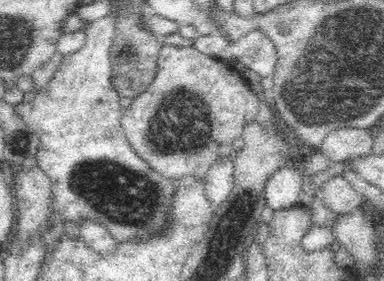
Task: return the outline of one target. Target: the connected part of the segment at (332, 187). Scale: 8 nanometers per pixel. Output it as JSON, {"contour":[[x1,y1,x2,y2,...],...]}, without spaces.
{"contour":[[342,175,324,181,318,191,320,191,318,197,324,201,324,205,326,205,330,211,334,211,336,215,338,215,338,213,354,211,356,207,360,207,360,205,366,201,366,197,360,195,360,193,352,187,352,183,348,183]]}

